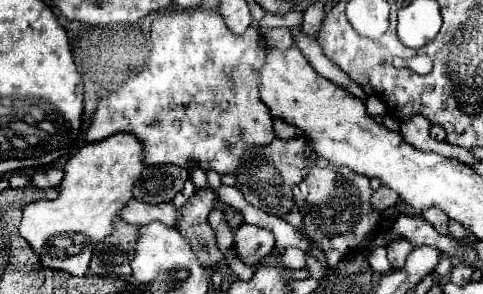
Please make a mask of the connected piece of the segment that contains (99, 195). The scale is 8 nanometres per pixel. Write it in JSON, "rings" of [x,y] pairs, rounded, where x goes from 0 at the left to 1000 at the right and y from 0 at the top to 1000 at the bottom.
{"rings":[[[267,449],[234,456],[209,483],[176,490],[135,558],[135,599],[118,680],[81,680],[48,707],[39,796],[64,830],[89,905],[172,939],[188,891],[188,850],[226,803],[246,721],[275,673],[275,633],[288,619],[296,551],[296,483]]]}

